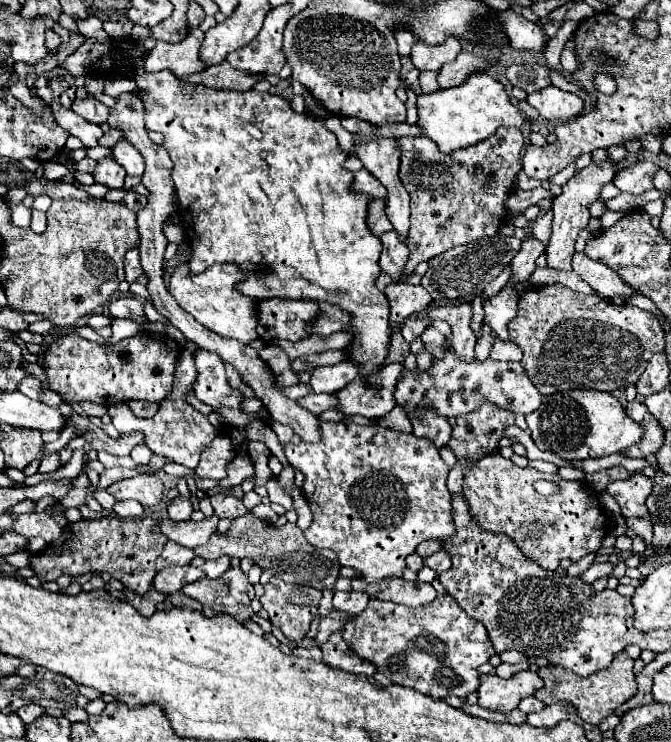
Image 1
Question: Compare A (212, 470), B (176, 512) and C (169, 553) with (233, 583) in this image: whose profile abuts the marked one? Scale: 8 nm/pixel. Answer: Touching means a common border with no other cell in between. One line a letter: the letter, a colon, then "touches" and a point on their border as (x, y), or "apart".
A: apart
B: apart
C: apart

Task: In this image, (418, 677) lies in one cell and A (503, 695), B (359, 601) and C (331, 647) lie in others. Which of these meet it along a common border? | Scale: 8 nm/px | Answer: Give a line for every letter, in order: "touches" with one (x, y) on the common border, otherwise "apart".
A: touches (479, 684)
B: touches (364, 609)
C: touches (357, 652)

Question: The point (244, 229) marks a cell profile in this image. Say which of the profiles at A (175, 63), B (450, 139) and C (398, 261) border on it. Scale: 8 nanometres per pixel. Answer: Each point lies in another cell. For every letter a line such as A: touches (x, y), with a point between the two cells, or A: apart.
A: touches (157, 71)
B: apart
C: touches (379, 254)

